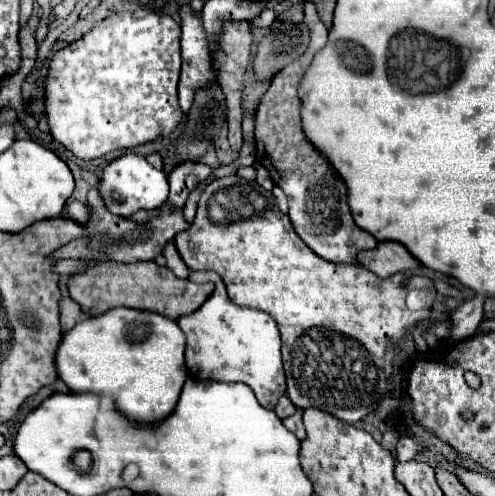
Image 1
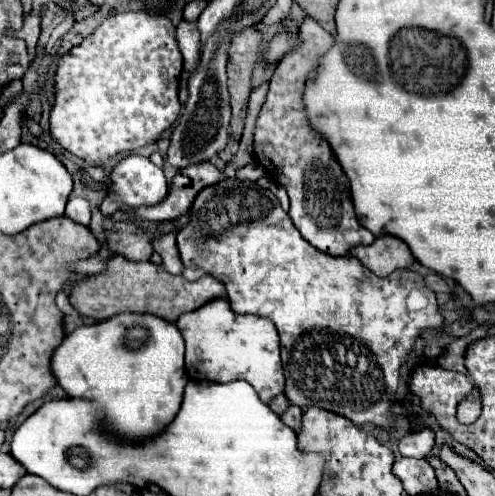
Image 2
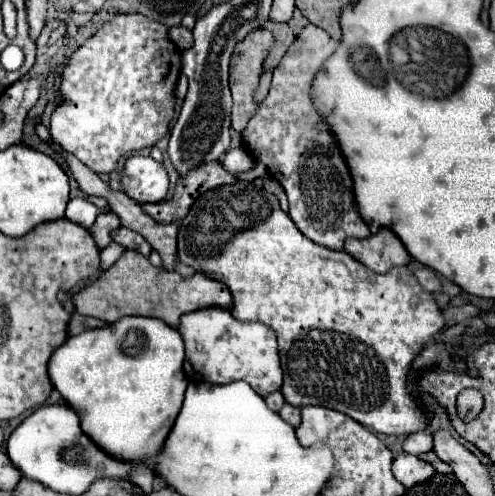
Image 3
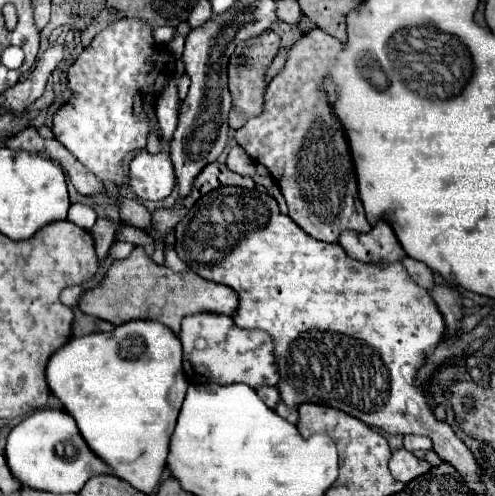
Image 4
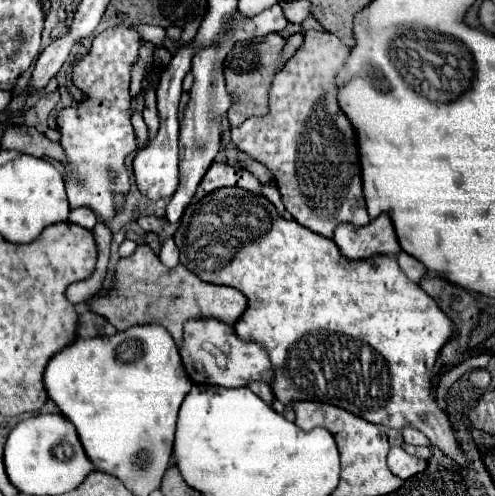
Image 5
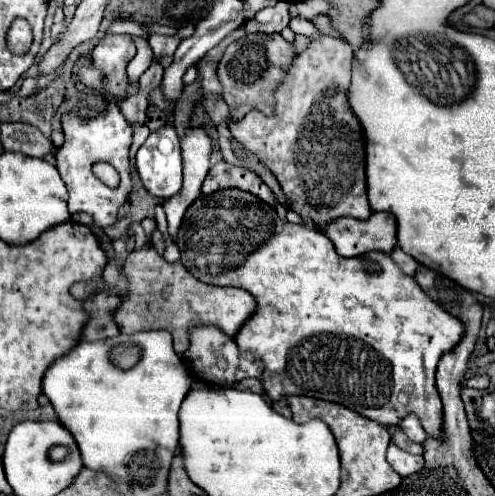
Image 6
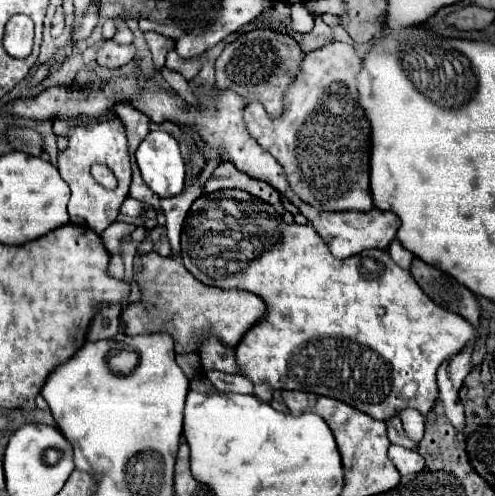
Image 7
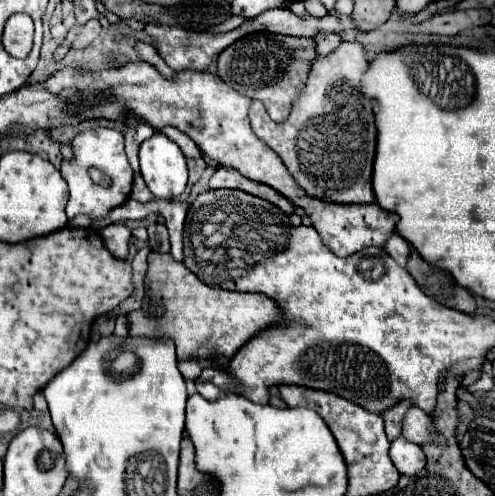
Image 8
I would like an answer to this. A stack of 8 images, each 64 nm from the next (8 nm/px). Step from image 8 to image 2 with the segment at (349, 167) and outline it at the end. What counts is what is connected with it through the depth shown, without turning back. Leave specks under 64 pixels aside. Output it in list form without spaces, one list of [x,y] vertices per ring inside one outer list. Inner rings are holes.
[[[306,14],[302,26],[302,44],[288,54],[274,70],[266,102],[258,114],[254,130],[254,156],[272,178],[282,184],[290,196],[290,218],[302,238],[330,256],[348,256],[354,246],[374,242],[372,232],[360,226],[350,200],[350,182],[336,162],[334,152],[306,120],[302,92],[310,70],[322,52],[334,44],[334,38]]]

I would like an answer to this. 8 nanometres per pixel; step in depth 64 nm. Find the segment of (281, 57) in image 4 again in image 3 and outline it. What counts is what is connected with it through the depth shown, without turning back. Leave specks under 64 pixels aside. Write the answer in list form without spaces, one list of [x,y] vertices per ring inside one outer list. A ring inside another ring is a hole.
[[[273,70],[267,71],[263,73],[260,78],[260,83],[254,96],[254,100],[257,104],[260,104],[265,99],[265,97],[269,92],[271,80],[272,80],[272,73],[273,73]]]

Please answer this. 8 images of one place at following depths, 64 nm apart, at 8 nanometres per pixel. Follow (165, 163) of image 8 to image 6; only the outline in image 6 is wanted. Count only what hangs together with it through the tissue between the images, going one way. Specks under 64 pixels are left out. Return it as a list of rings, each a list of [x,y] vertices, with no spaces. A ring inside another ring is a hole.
[[[168,108],[168,122],[164,128],[152,132],[148,140],[140,146],[136,154],[136,170],[140,176],[142,186],[148,190],[148,194],[156,198],[170,198],[182,188],[182,156],[180,156],[180,140],[174,128],[174,116]]]

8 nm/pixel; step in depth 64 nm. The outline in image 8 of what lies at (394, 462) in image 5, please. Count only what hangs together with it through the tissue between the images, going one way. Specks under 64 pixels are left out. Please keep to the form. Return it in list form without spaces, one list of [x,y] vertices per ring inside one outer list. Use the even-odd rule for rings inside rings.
[[[402,436],[392,442],[392,446],[390,446],[390,458],[392,458],[394,466],[398,468],[398,472],[406,474],[406,476],[418,474],[424,468],[424,464],[426,464],[422,448],[418,444],[408,442]]]

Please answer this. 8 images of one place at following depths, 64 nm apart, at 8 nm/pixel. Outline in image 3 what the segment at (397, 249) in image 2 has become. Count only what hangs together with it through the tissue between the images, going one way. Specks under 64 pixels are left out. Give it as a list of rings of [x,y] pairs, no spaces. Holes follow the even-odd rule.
[[[382,228],[368,240],[346,240],[344,250],[378,274],[386,274],[394,266],[406,266],[412,262],[402,240],[388,228]]]

